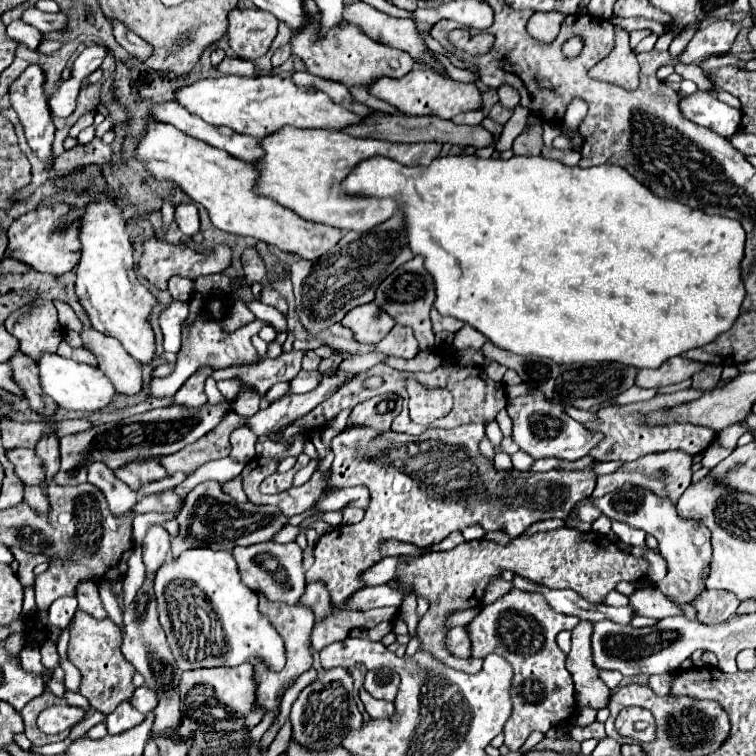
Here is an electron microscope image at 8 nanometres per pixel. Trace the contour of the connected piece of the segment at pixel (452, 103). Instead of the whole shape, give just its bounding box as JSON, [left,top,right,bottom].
[368,68,482,120]

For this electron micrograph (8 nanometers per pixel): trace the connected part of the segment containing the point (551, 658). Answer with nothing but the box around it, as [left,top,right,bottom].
[470,590,580,752]

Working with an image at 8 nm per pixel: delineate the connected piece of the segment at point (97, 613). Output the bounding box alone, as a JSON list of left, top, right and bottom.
[76,582,108,618]

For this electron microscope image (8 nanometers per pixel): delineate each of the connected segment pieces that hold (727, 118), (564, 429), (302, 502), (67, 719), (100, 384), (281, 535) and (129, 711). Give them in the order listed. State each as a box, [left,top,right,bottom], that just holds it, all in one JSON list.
[[680,92,742,138],[508,390,600,460],[242,422,596,652],[38,704,86,734],[40,352,118,412],[276,526,300,542],[106,702,144,734]]

